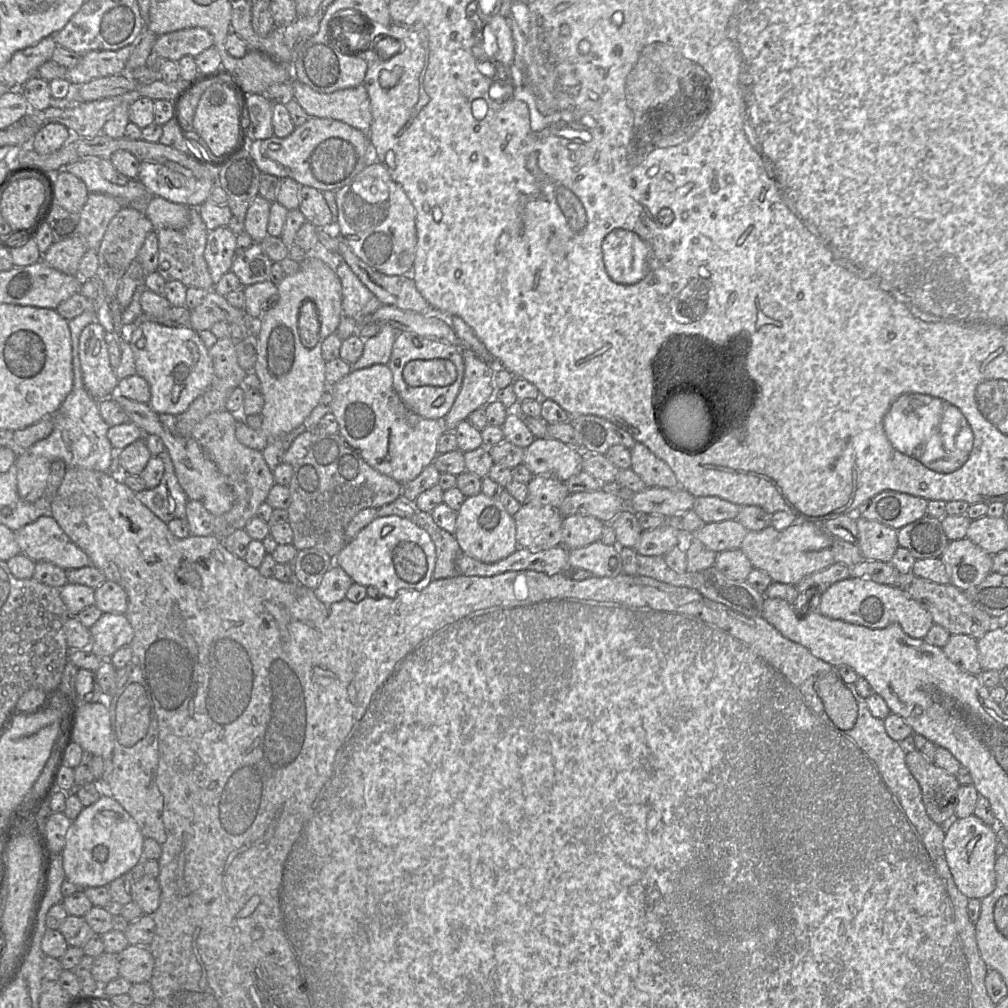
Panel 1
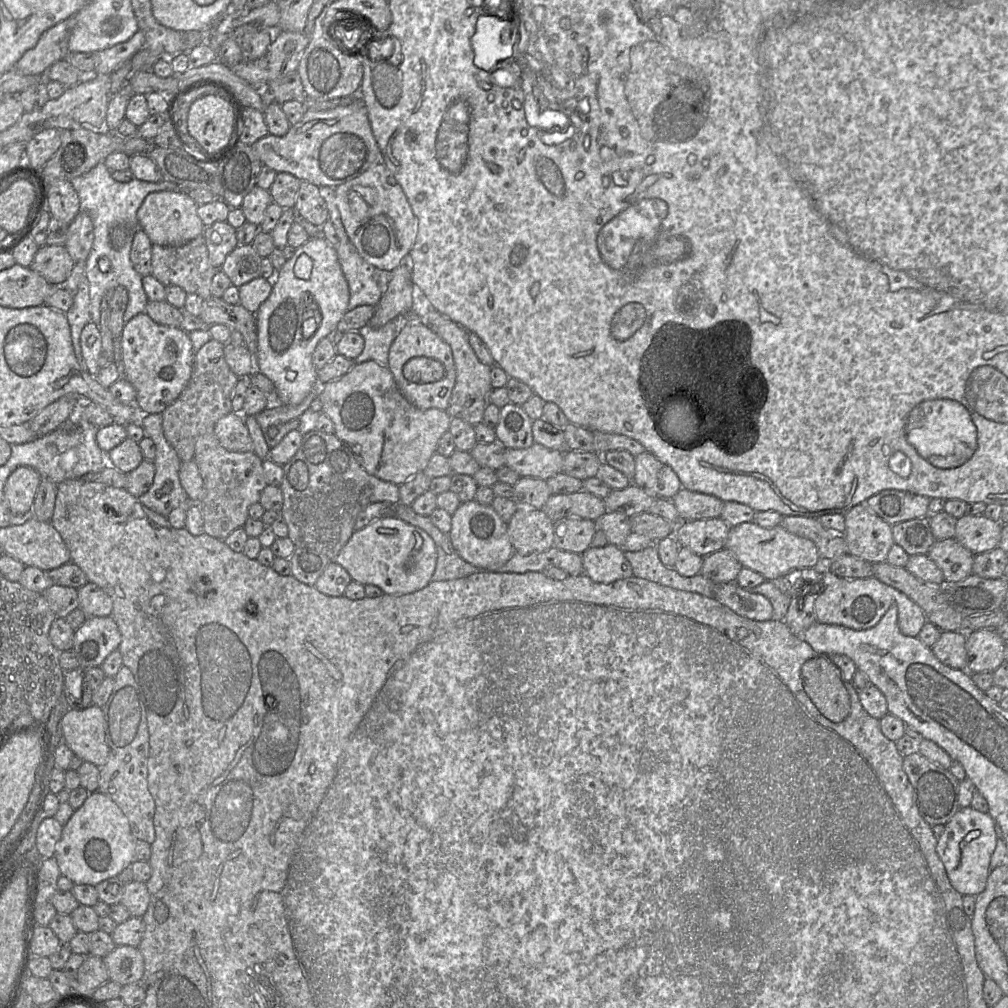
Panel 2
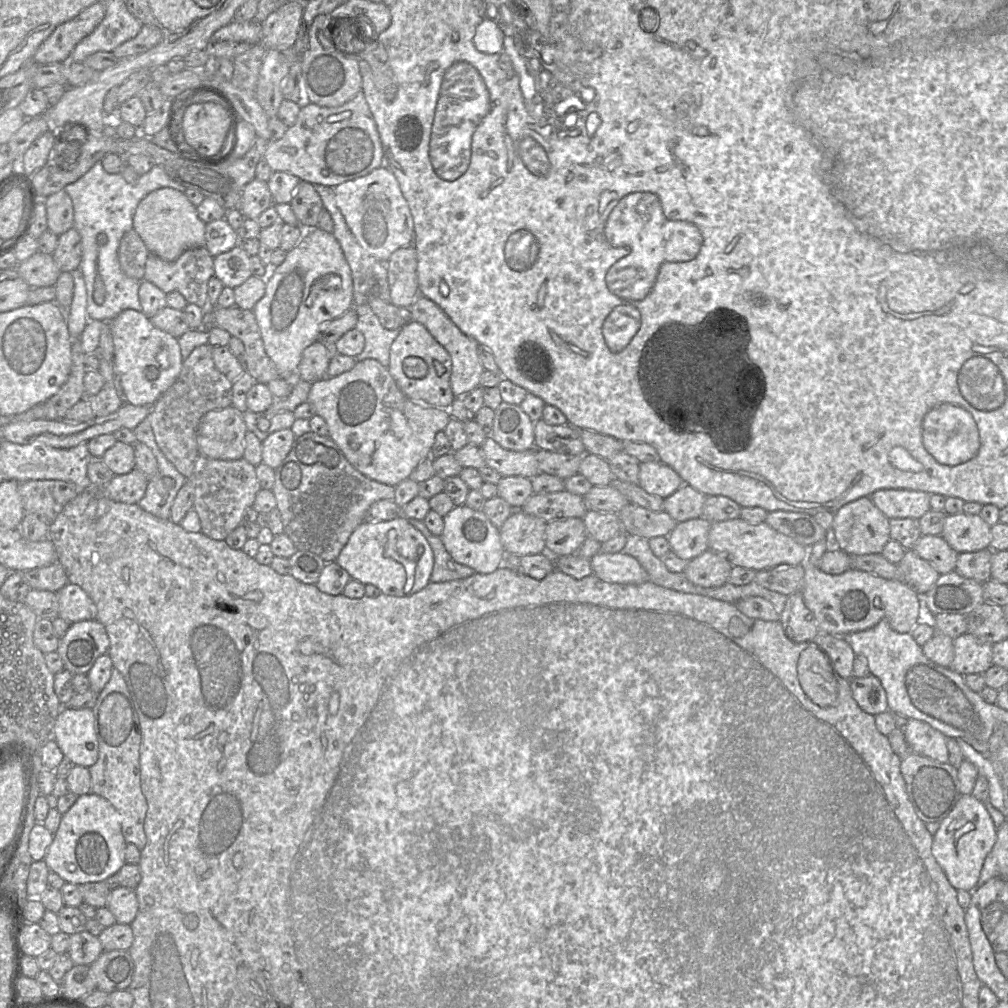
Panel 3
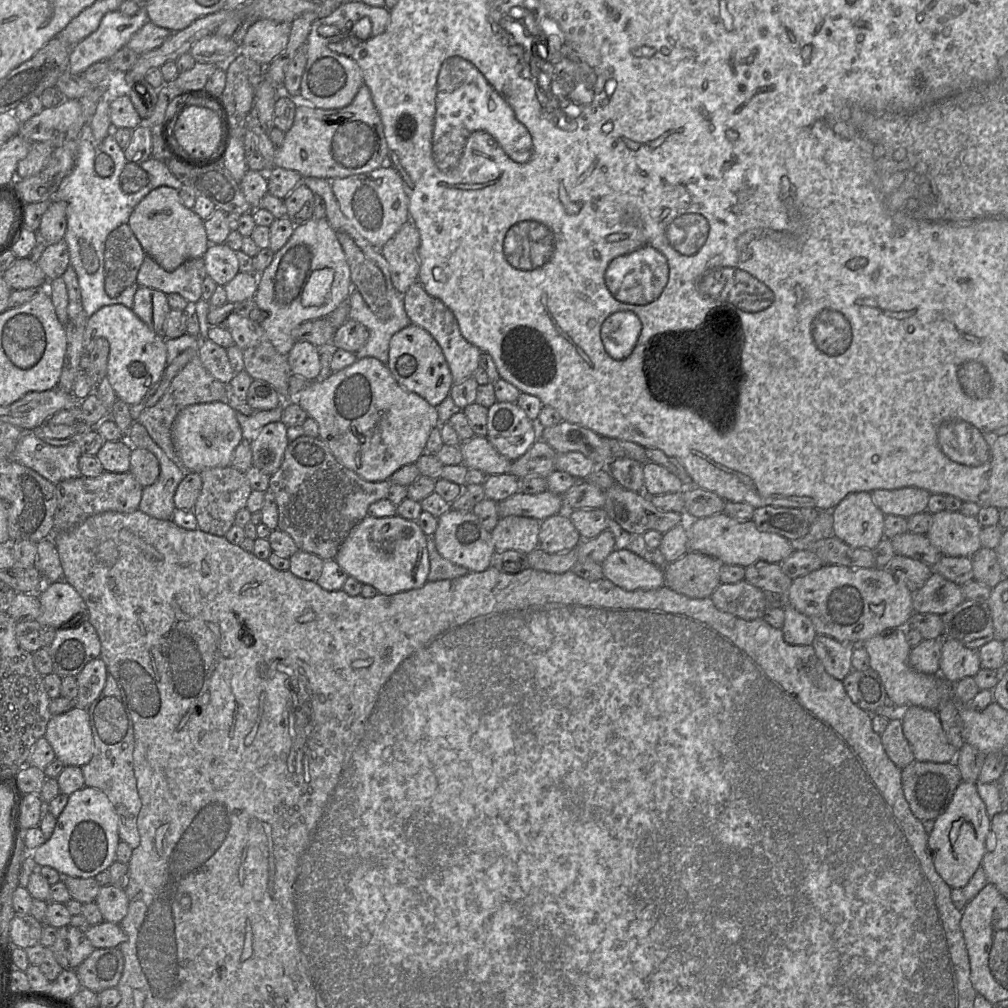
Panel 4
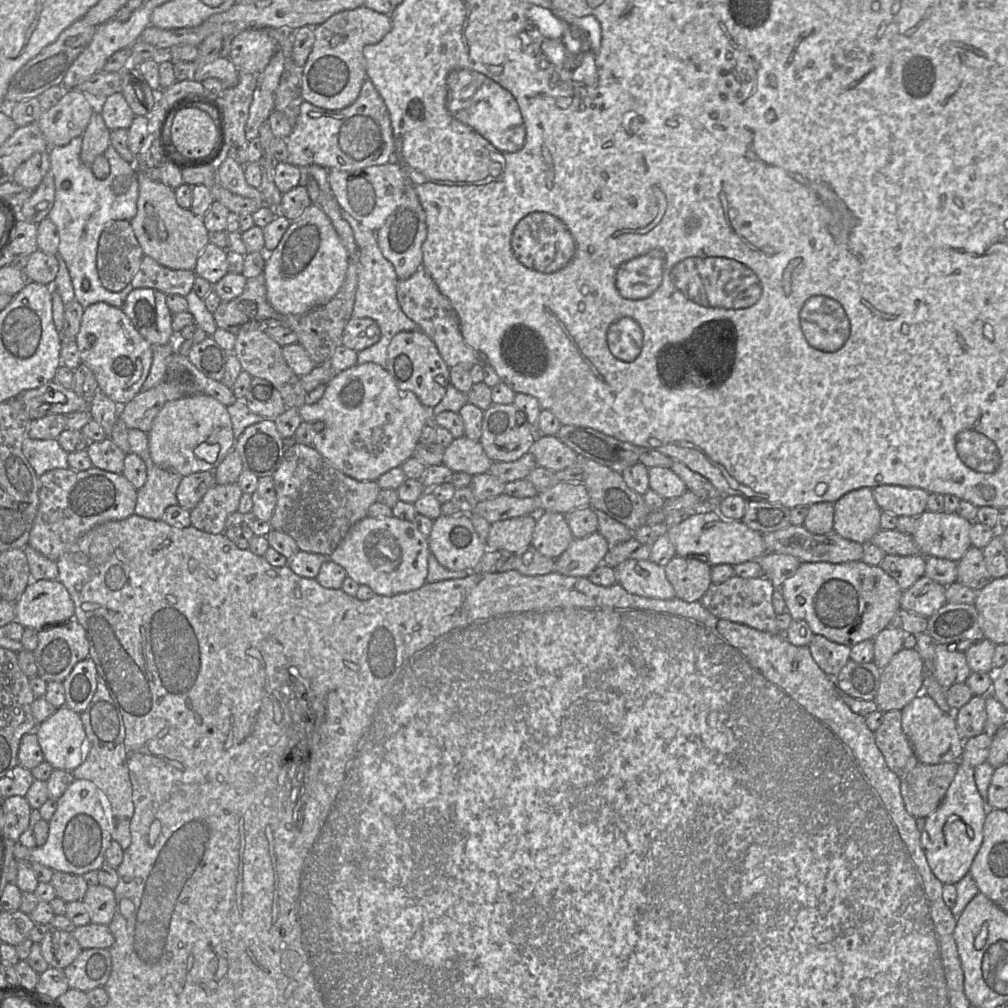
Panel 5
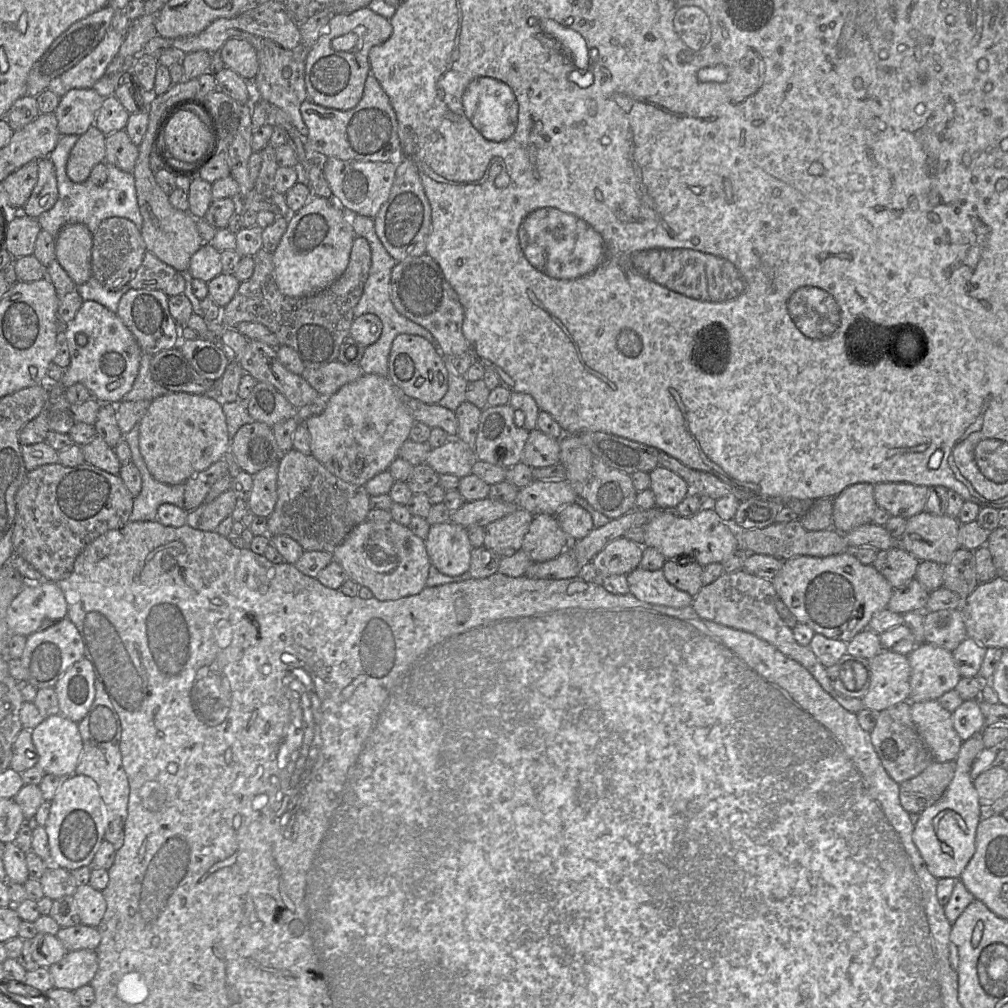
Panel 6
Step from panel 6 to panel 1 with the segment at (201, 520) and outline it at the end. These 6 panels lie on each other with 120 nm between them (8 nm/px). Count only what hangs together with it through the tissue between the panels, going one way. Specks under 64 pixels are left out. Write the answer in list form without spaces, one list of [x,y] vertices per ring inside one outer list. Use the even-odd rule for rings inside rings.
[[[228,410],[214,412],[197,423],[191,433],[205,454],[215,464],[220,473],[229,481],[235,495],[233,505],[226,513],[214,518],[213,534],[225,539],[237,529],[242,529],[256,515],[259,506],[266,501],[270,489],[275,484],[273,472],[269,469],[262,451],[240,443],[235,435],[238,414]]]

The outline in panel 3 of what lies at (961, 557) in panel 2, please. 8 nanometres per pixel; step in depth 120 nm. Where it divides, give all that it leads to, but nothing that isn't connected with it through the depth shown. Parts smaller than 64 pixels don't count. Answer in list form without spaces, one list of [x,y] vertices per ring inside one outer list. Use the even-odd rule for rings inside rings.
[[[922,535],[911,550],[930,563],[939,575],[955,571],[959,553],[941,535]]]

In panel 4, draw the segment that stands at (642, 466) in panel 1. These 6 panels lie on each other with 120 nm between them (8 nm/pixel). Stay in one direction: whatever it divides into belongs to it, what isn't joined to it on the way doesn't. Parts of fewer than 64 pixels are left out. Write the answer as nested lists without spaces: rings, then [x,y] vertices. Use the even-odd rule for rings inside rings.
[[[654,462],[643,463],[644,493],[654,496],[685,490],[684,483],[666,467]]]

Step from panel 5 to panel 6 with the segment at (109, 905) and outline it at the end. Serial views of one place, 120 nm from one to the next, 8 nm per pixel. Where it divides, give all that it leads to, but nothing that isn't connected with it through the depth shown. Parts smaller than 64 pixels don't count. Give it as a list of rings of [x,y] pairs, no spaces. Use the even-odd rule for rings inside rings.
[[[89,884],[79,885],[73,897],[79,909],[80,924],[95,928],[99,926],[107,908],[102,892]]]

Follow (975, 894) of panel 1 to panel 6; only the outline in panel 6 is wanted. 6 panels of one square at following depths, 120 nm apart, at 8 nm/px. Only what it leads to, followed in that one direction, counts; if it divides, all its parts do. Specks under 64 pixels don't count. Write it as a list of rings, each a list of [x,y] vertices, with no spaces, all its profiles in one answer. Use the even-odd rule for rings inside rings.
[[[981,733],[962,742],[955,759],[955,773],[943,796],[920,813],[914,826],[913,841],[922,855],[929,872],[937,879],[957,878],[973,857],[976,849],[976,831],[985,815],[978,793],[971,778],[974,761],[984,749]]]

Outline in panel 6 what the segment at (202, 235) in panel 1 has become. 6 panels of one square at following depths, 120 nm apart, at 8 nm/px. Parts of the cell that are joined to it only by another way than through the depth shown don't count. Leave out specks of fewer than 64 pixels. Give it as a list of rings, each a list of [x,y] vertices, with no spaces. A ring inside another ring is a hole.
[[[146,251],[128,285],[131,289],[160,290],[167,296],[175,296],[184,293],[185,279],[181,272]]]

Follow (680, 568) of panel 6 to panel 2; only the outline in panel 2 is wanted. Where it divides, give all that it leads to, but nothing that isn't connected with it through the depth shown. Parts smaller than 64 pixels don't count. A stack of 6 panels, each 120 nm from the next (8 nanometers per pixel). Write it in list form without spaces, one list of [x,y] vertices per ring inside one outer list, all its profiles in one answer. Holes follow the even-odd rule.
[[[722,549],[703,557],[700,574],[715,584],[736,582],[742,564],[728,549]]]

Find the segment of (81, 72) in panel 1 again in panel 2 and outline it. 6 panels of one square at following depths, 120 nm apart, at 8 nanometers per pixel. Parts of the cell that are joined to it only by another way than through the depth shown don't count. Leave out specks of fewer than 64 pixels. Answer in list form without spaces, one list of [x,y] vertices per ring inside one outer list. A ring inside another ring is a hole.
[[[139,30],[128,41],[97,52],[98,66],[95,72],[98,74],[111,74],[144,46],[145,36]]]

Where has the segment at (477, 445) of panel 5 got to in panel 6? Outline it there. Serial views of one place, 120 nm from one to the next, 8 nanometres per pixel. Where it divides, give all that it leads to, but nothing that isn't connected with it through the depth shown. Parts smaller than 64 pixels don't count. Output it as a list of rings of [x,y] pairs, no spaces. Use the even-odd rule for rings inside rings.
[[[450,438],[444,445],[430,451],[426,464],[439,475],[452,474],[462,478],[472,474],[476,460],[474,449],[458,438]]]

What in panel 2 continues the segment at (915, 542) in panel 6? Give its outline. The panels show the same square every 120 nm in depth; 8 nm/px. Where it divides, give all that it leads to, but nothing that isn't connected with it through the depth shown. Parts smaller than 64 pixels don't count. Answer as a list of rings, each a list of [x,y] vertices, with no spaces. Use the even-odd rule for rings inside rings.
[[[983,514],[964,515],[957,519],[954,538],[976,555],[997,548],[1001,532],[1002,524]]]

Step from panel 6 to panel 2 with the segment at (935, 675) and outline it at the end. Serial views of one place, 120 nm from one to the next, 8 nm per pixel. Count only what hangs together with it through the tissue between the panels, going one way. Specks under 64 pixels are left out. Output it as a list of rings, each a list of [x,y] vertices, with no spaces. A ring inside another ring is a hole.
[[[980,629],[966,634],[967,672],[993,673],[1002,665],[1006,642],[995,629]]]

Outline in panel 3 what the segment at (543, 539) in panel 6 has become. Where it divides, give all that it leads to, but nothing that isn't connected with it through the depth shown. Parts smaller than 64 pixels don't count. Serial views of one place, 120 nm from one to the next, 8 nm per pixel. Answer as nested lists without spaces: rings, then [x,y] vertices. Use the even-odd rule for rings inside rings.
[[[568,517],[547,522],[546,551],[551,557],[573,554],[587,538],[583,518]]]

